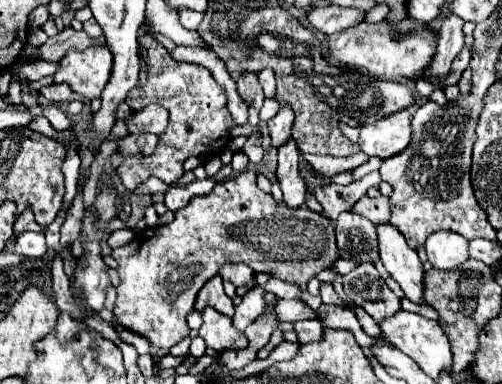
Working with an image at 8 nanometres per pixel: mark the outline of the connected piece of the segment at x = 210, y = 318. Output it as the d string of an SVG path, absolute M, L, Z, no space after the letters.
M203 309L201 311L203 325L199 329L199 335L203 337L205 345L215 351L223 349L245 349L247 337L233 329L231 319L215 309Z

